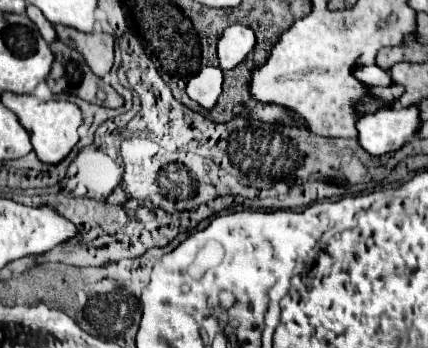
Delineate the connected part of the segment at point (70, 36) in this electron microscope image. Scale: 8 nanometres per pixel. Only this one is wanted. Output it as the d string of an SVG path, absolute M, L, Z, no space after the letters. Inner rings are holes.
M64 25L54 27L58 33L58 39L80 51L92 69L94 75L104 77L114 63L114 37L108 33L80 33L78 29L70 29Z

